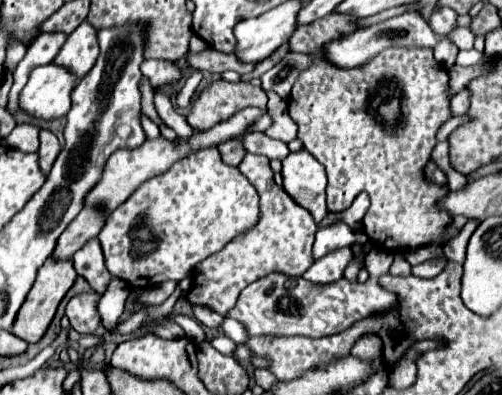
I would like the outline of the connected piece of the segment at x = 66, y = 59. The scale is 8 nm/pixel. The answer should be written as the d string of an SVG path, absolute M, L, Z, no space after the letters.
M85 20L67 36L61 52L55 58L55 64L69 68L75 76L81 78L93 68L97 56L99 56L97 28L93 28Z

